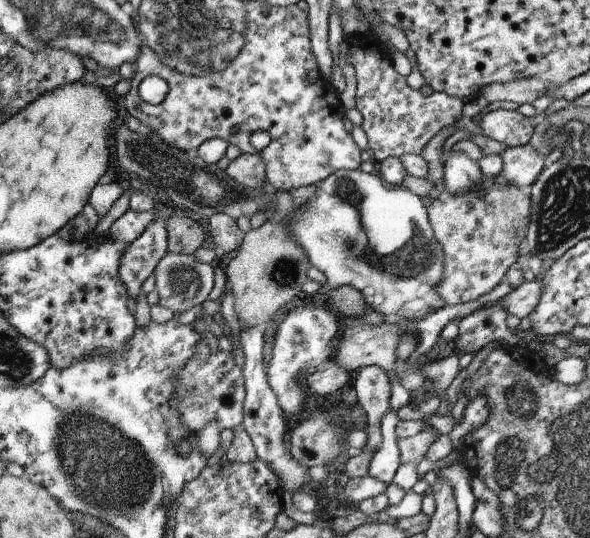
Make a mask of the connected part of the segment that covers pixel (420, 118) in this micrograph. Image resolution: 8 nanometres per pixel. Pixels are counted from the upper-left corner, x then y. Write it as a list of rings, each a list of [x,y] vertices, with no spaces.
[[[372,35],[358,37],[345,37],[341,58],[353,66],[357,79],[355,104],[363,117],[363,130],[368,138],[368,151],[375,161],[384,161],[387,157],[400,157],[404,159],[409,155],[421,155],[427,142],[441,132],[445,126],[451,126],[462,116],[462,107],[465,101],[449,96],[444,92],[433,92],[424,96],[419,90],[415,90],[407,84],[406,78],[402,77],[393,66],[391,54],[386,46]]]

